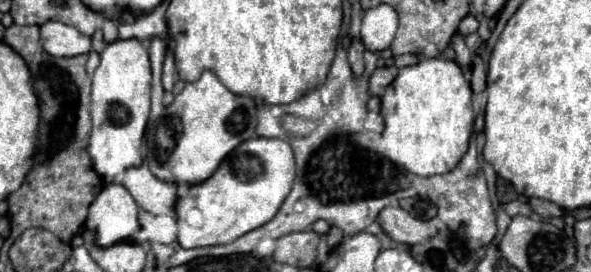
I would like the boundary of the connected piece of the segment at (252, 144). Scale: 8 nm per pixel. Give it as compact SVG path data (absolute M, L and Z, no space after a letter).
M250 138L244 140L226 160L220 162L216 172L202 180L200 184L192 184L188 194L178 198L174 204L174 214L178 218L178 244L182 248L202 248L216 244L230 244L244 236L250 230L266 224L280 208L284 198L288 196L294 182L294 156L292 148L286 140L276 138Z

